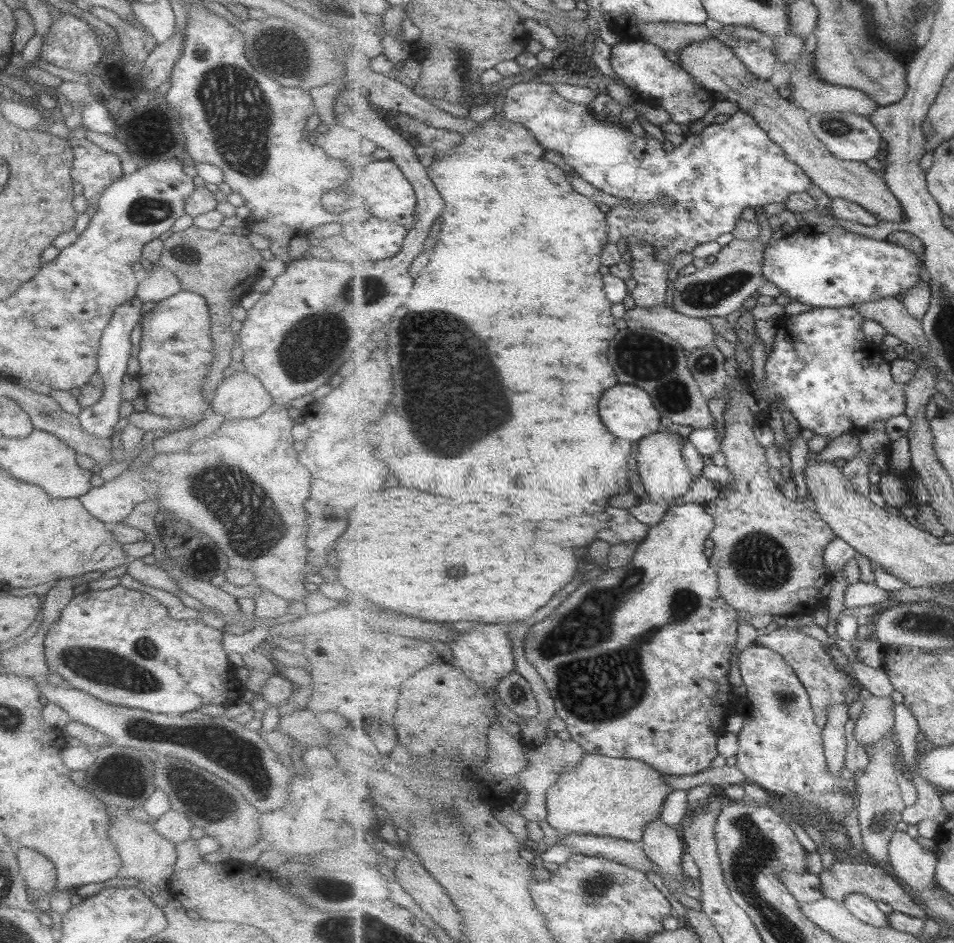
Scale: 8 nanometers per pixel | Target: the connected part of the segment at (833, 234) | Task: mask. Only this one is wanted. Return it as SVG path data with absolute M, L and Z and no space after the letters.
M802 224L792 235L783 235L779 239L772 239L765 248L764 278L766 282L776 284L782 295L811 305L812 308L842 308L856 307L858 304L870 301L880 301L888 297L903 298L908 292L922 283L920 270L922 265L927 268L925 256L912 252L900 244L889 240L874 240L842 226L832 228L807 226Z

